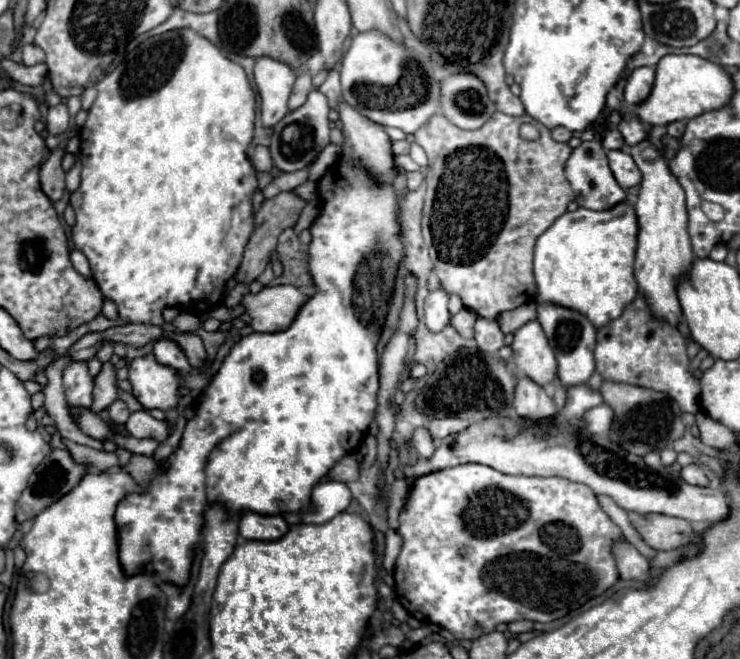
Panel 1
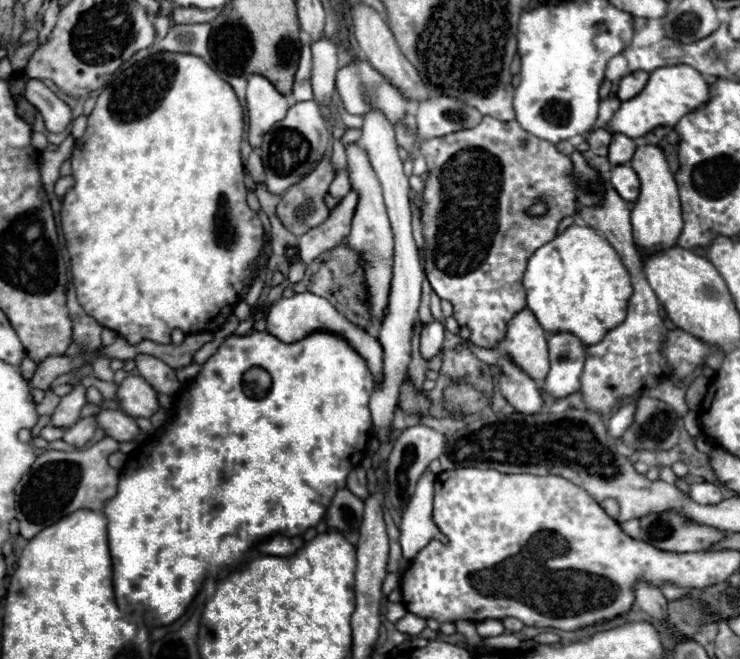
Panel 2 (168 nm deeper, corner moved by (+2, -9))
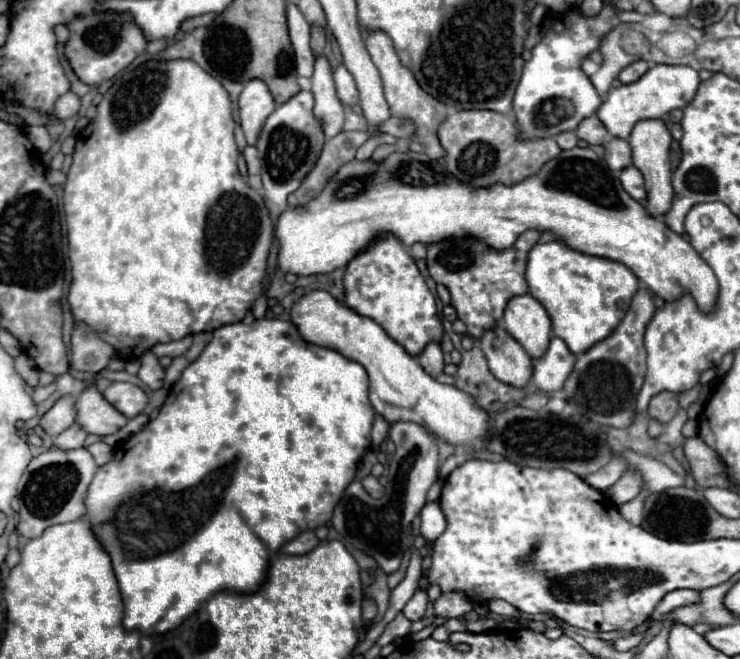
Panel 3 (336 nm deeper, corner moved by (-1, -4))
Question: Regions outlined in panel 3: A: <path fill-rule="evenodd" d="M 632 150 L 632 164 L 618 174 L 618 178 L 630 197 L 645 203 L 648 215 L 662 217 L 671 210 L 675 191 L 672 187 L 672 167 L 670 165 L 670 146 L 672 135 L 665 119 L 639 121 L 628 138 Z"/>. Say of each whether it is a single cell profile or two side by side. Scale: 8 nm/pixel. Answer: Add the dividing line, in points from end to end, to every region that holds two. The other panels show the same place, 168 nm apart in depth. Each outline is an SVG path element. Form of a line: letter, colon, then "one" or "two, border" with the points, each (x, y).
A: two, border (632, 163), (643, 177), (645, 202)

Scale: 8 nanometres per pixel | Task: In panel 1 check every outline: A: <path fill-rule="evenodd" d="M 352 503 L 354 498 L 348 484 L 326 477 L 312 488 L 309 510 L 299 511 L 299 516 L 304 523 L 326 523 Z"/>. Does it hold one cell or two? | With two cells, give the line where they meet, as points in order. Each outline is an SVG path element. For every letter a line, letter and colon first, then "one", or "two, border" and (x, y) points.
A: one

